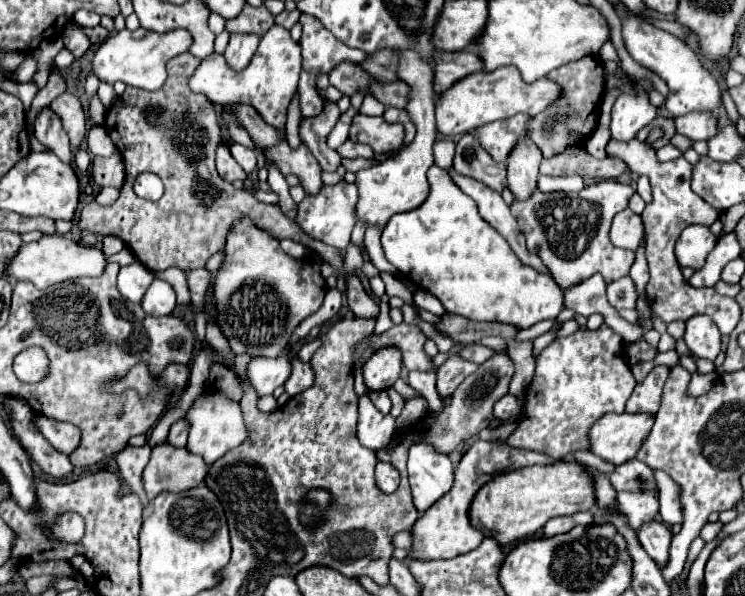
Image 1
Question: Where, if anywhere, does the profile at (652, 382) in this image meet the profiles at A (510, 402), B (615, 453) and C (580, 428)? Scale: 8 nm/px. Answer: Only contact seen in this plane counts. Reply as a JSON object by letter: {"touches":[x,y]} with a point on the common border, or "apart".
{"A":"apart","B":{"touches":[638,412]},"C":{"touches":[629,397]}}

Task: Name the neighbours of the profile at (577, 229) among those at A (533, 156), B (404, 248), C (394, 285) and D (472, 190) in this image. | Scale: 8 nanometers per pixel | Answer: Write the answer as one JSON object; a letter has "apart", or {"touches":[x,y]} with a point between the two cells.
{"A":{"touches":[527,197]},"B":{"touches":[554,281]},"C":"apart","D":{"touches":[524,240]}}

